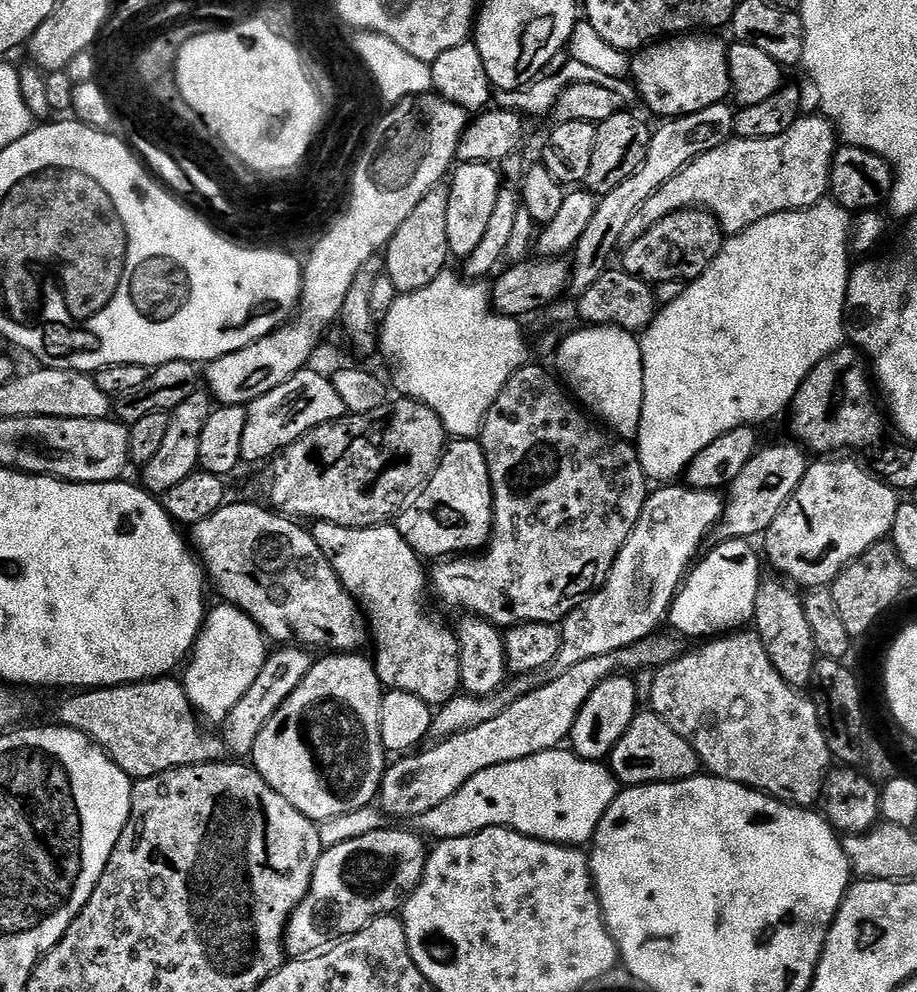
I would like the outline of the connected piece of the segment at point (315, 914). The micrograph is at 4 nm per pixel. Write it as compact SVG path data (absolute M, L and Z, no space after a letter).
M385 826L380 828L377 832L371 832L370 834L364 835L362 838L354 838L353 840L347 840L342 842L342 846L334 846L333 848L325 848L320 853L320 860L316 864L316 869L312 875L312 885L310 890L306 894L304 899L299 906L294 910L294 914L288 919L288 929L284 931L284 951L293 960L302 960L306 956L317 955L321 950L327 949L333 942L339 941L341 938L346 936L353 936L358 930L362 930L370 923L371 920L376 919L378 916L391 916L403 905L405 899L415 888L420 885L420 879L424 873L424 867L428 861L429 849L424 848L425 841L421 839L415 831L409 830L409 832L403 832L403 827Z

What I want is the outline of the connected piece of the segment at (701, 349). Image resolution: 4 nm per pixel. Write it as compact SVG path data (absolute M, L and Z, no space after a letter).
M825 198L819 204L803 208L797 212L783 212L782 214L774 214L770 218L762 218L762 222L754 222L754 226L750 226L746 230L729 235L724 242L724 248L718 254L718 258L714 258L714 262L710 262L710 266L704 273L694 281L687 283L682 294L678 294L678 298L674 298L674 302L663 305L657 311L656 316L652 319L652 323L643 329L642 335L639 337L640 349L642 350L642 366L644 367L644 405L642 406L642 422L640 423L640 433L634 437L636 450L640 454L642 462L642 470L649 481L652 482L672 482L677 478L683 477L684 472L690 466L690 462L701 452L706 450L706 446L710 446L710 442L714 442L714 438L722 438L722 434L730 434L730 430L738 430L739 428L747 428L749 426L761 426L767 420L772 420L780 411L783 413L785 409L791 405L792 400L798 394L798 390L802 386L802 382L806 382L806 378L810 374L810 370L814 370L814 366L818 366L818 362L822 362L822 358L826 358L831 352L841 347L846 340L846 329L844 326L844 303L846 302L846 294L848 293L848 278L850 275L850 263L848 264L848 256L850 257L850 237L852 235L853 217L846 211L843 206L837 204L831 198Z

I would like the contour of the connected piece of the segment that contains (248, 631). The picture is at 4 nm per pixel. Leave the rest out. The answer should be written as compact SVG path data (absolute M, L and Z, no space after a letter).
M227 602L217 605L217 608L207 609L204 624L196 635L196 643L192 645L182 675L192 711L208 726L223 725L226 714L230 714L242 694L254 686L254 681L270 655L269 641L242 609Z

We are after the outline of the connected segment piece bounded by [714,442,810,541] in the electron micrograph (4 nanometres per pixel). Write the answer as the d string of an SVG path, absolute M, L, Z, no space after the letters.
M795 442L772 444L769 448L761 447L756 451L754 458L746 462L742 474L738 474L726 490L724 515L714 529L715 539L751 541L752 536L763 537L774 518L778 518L784 509L784 503L792 497L794 490L798 490L798 486L802 486L809 463L809 453Z

